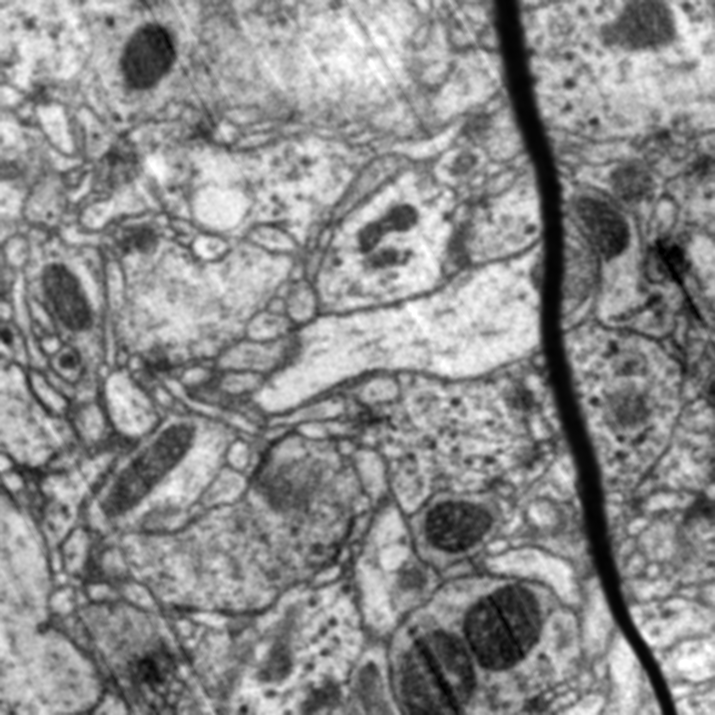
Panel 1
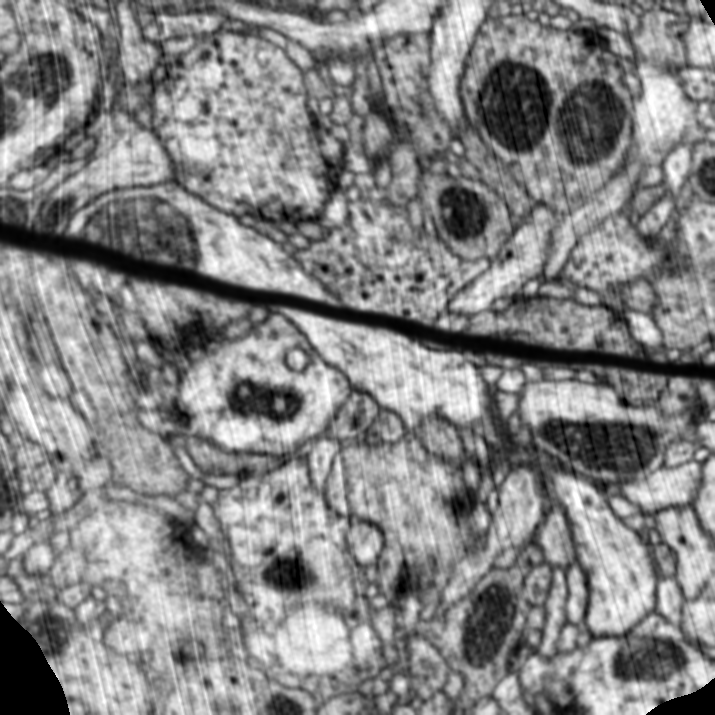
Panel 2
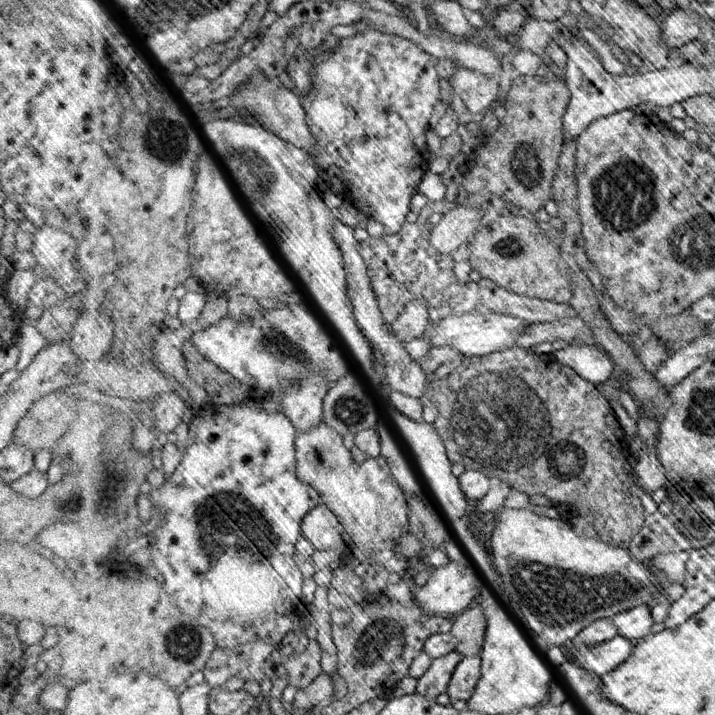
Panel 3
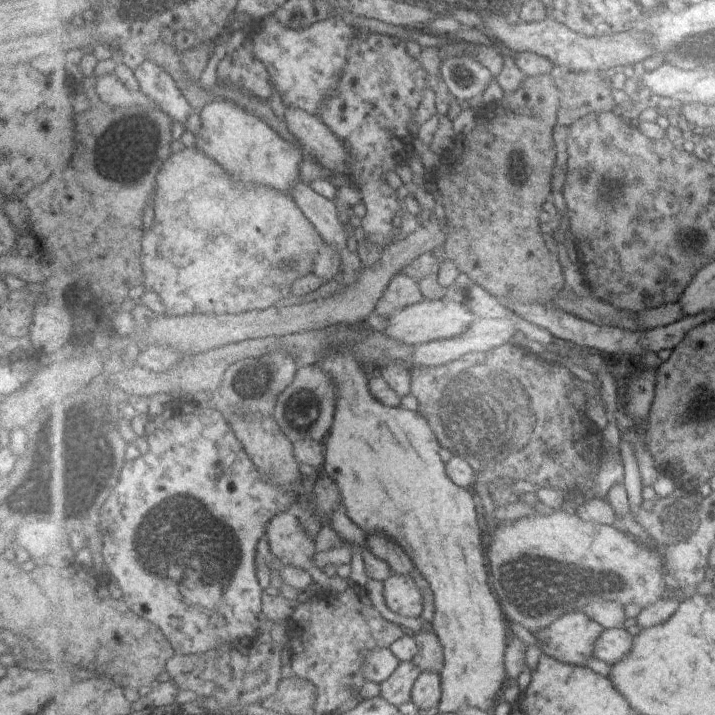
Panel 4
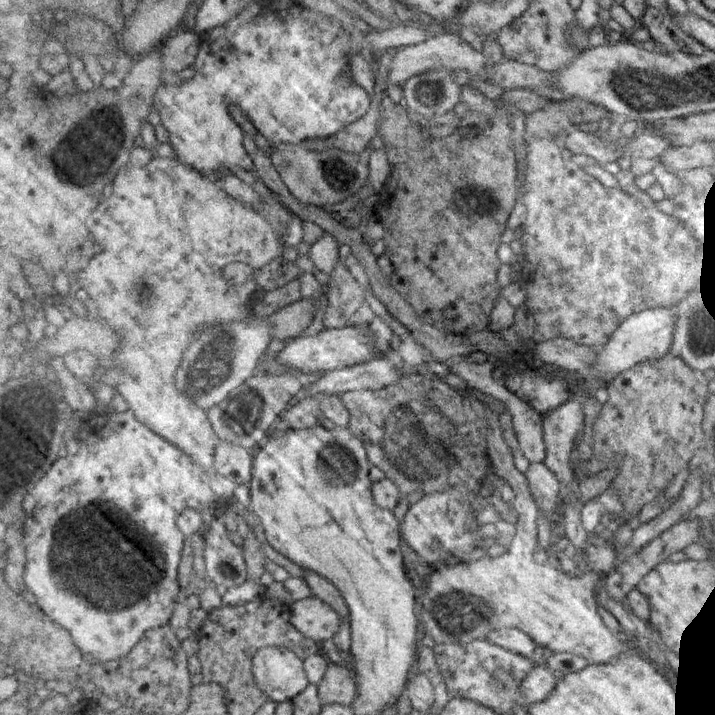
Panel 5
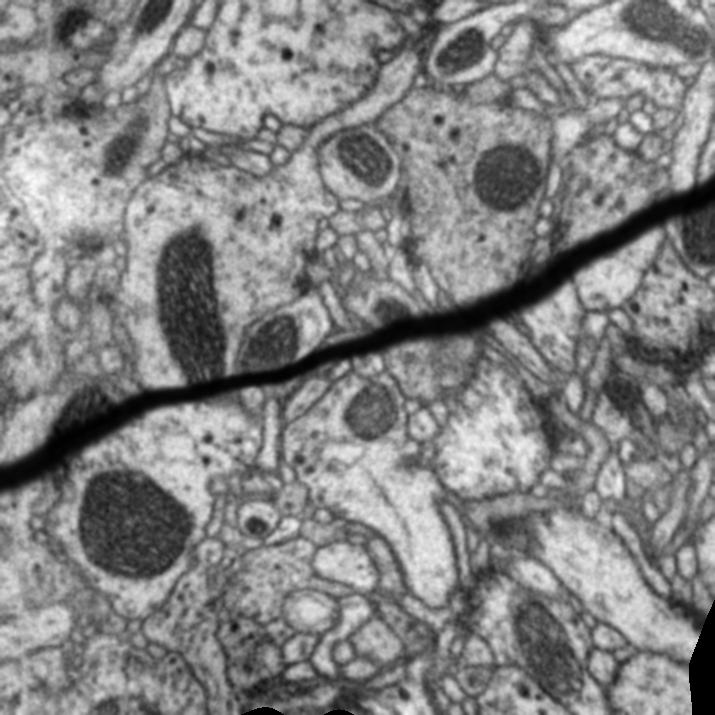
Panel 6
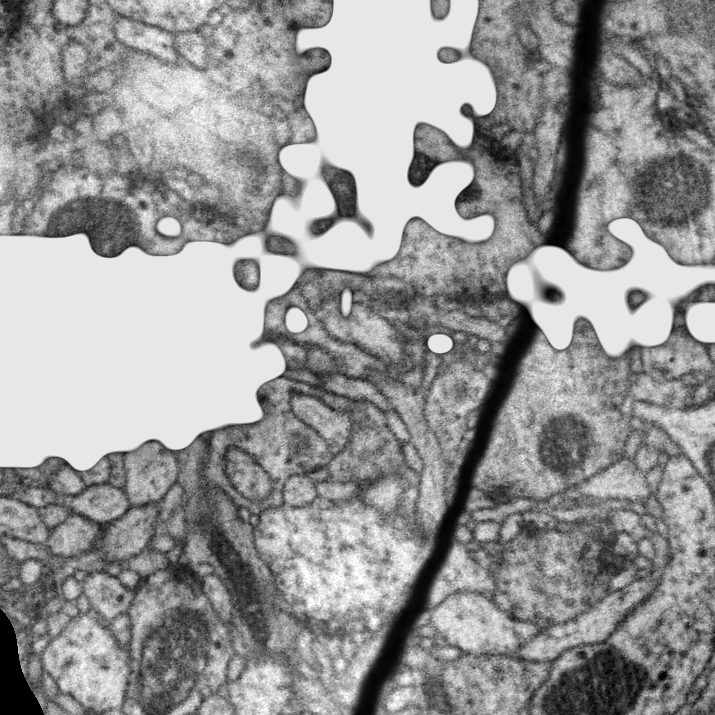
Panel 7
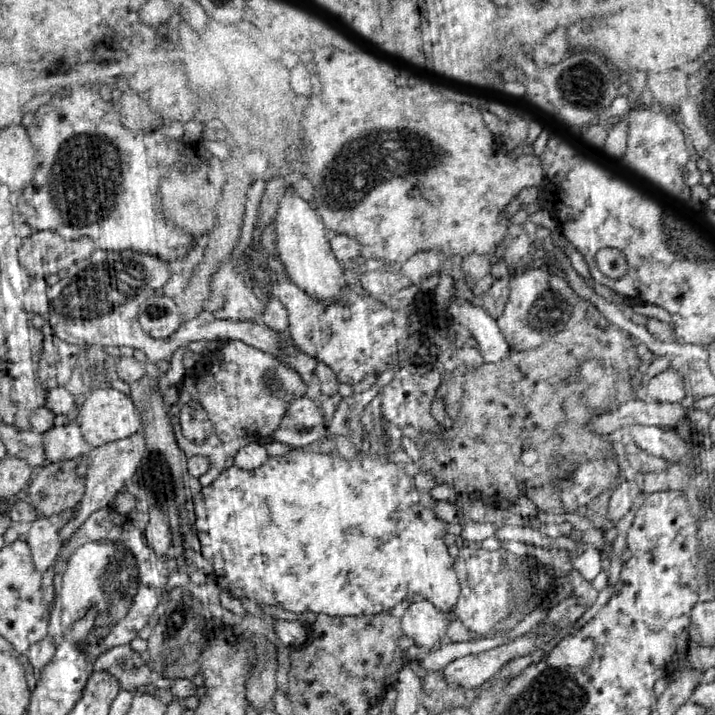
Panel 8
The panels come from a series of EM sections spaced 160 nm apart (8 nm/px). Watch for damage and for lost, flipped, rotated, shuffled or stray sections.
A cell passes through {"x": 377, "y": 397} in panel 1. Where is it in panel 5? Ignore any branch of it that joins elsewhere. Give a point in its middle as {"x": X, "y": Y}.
{"x": 347, "y": 305}

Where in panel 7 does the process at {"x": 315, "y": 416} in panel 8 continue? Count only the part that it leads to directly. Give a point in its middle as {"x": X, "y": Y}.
{"x": 334, "y": 428}

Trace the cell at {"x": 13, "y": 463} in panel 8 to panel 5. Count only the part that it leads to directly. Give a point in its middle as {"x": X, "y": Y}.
{"x": 339, "y": 685}

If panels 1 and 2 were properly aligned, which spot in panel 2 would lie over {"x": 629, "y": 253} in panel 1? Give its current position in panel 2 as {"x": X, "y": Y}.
{"x": 75, "y": 179}

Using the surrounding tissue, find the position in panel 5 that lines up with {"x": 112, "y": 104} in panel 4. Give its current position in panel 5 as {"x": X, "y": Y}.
{"x": 73, "y": 102}

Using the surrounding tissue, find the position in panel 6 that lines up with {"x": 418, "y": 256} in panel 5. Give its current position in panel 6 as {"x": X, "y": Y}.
{"x": 449, "y": 236}

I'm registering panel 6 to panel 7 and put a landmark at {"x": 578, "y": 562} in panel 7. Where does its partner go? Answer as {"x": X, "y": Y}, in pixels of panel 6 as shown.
{"x": 610, "y": 216}

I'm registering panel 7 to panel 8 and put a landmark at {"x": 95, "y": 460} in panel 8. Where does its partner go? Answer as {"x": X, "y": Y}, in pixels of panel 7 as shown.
{"x": 145, "y": 515}

